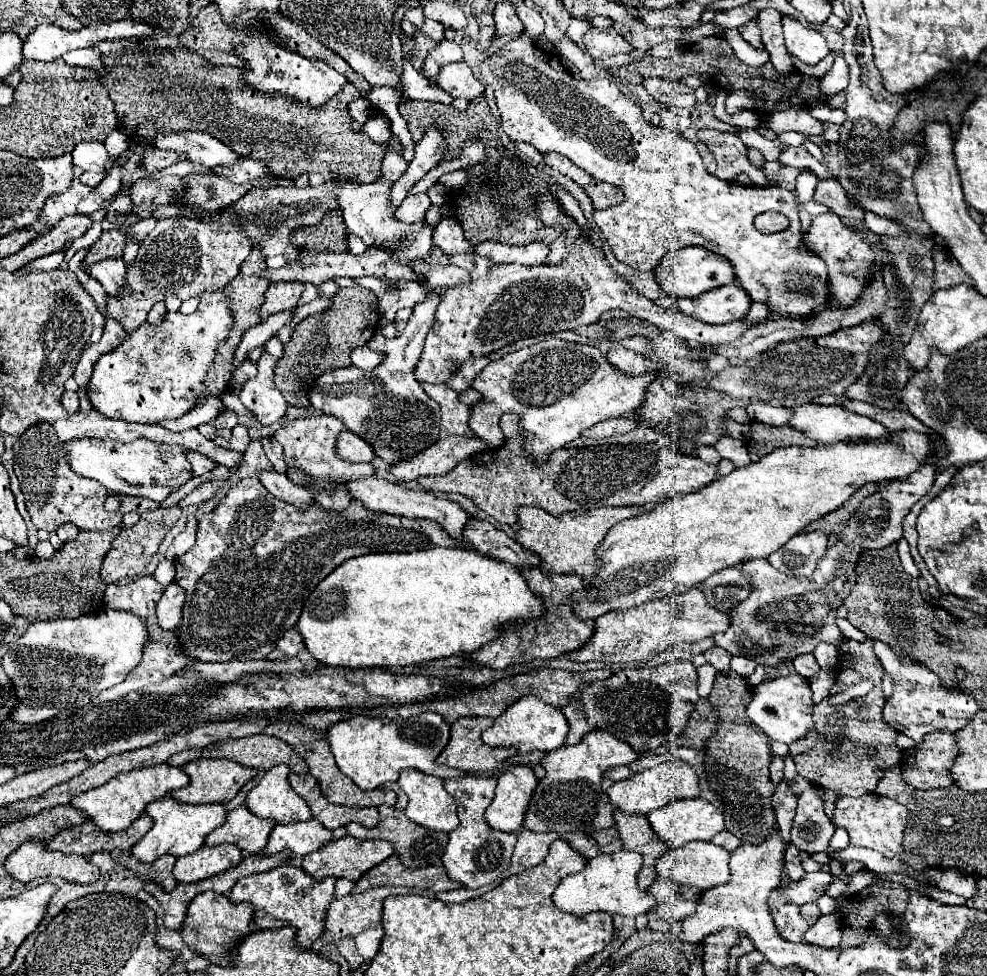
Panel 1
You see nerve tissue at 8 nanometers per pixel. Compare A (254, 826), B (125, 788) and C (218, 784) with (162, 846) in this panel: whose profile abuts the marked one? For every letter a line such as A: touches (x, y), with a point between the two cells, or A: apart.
A: touches (216, 828)
B: touches (155, 800)
C: touches (194, 803)

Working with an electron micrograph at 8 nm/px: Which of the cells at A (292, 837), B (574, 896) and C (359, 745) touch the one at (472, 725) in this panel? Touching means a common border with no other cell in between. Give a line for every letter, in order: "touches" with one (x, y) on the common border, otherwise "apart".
A: apart
B: apart
C: touches (453, 766)

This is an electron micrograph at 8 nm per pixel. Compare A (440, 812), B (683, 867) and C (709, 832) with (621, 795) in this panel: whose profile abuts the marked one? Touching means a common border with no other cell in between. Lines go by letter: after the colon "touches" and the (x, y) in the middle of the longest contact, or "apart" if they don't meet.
A: apart
B: apart
C: touches (670, 802)

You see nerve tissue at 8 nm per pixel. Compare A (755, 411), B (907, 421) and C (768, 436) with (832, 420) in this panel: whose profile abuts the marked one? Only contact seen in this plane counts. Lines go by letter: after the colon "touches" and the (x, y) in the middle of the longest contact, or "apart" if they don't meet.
A: touches (791, 416)
B: touches (866, 416)
C: touches (802, 432)

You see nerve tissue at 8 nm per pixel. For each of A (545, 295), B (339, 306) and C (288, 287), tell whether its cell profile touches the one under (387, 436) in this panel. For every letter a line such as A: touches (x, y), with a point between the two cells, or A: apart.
A: touches (424, 341)
B: touches (334, 369)
C: apart

